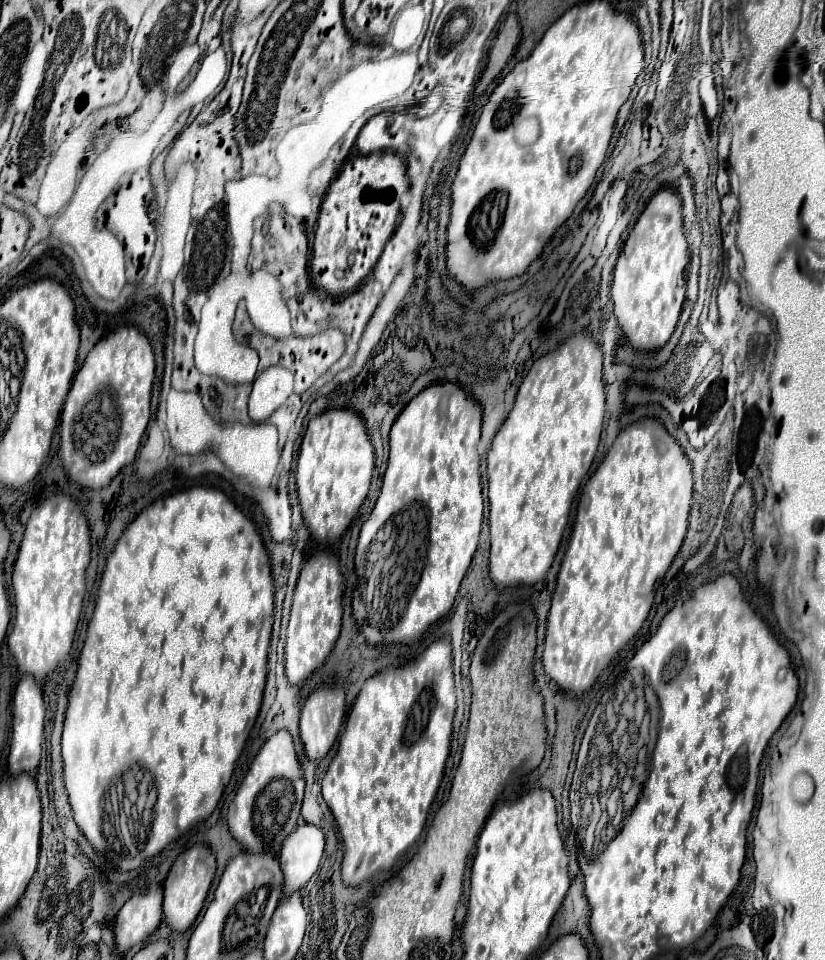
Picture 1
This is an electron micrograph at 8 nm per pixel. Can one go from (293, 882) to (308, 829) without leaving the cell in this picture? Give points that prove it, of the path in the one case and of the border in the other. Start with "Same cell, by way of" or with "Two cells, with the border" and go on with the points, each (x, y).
Same cell, by way of (301, 856)

